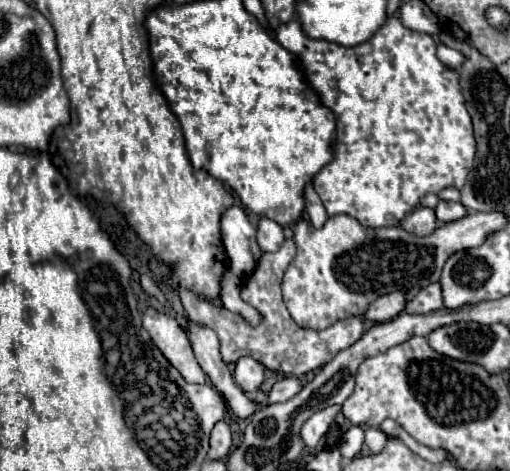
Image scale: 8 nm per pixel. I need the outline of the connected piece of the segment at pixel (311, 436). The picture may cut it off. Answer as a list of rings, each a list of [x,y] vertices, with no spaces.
[[[330,405],[330,407],[314,413],[304,423],[304,427],[302,427],[302,439],[304,439],[304,443],[306,443],[308,449],[314,449],[320,443],[320,439],[328,433],[330,425],[334,423],[334,419],[336,419],[336,415],[340,411],[342,411],[342,405]]]

